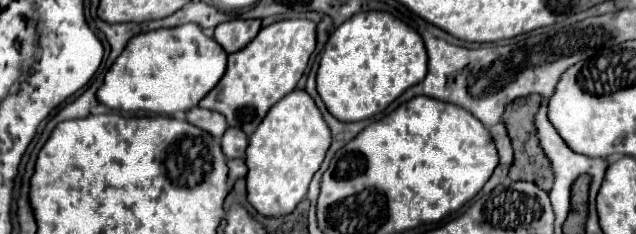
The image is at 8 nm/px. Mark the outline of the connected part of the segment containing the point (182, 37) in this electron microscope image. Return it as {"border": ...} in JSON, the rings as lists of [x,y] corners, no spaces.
{"border":[[[198,24],[138,34],[106,72],[104,84],[98,90],[98,100],[110,110],[124,112],[146,110],[170,116],[178,110],[190,110],[198,106],[222,78],[226,72],[226,56],[224,48],[214,38],[208,38]]]}

